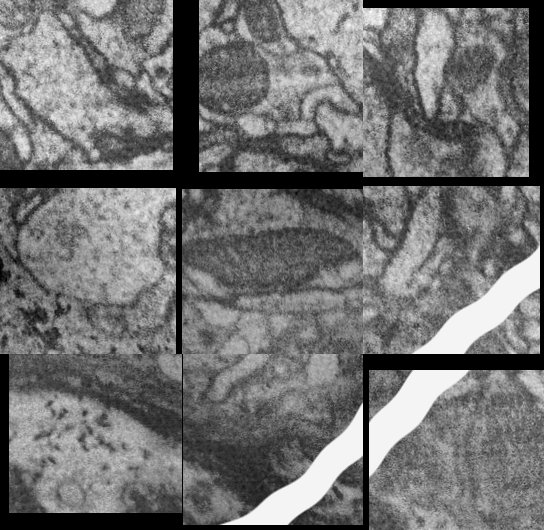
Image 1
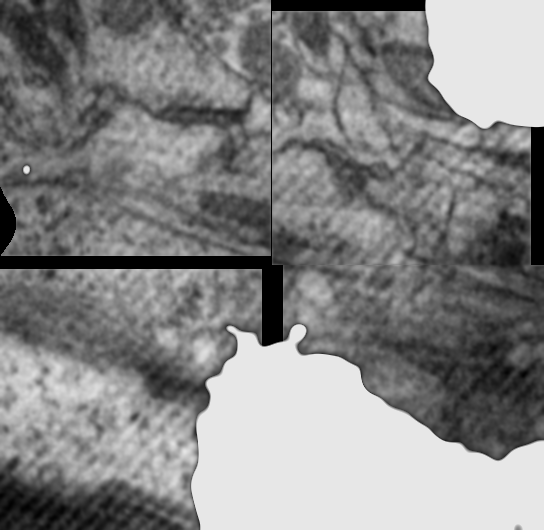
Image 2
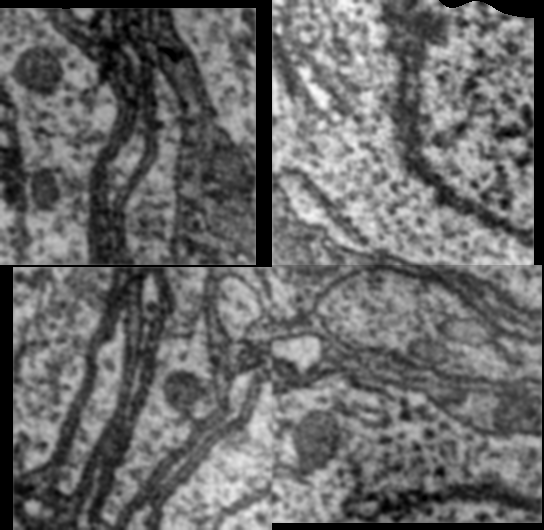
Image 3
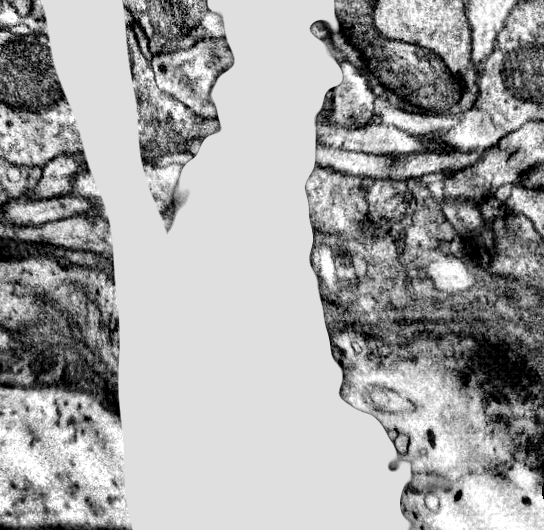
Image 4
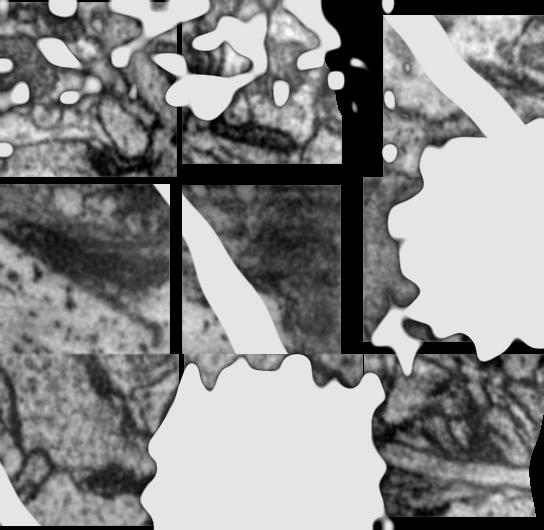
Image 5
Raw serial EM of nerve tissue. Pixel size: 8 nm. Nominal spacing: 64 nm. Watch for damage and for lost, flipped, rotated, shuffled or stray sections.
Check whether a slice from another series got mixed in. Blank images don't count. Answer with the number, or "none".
3

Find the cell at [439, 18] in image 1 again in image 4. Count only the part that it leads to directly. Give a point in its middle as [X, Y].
[489, 0]

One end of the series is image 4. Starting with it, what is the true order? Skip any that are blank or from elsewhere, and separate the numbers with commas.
4, 2, 5, 1

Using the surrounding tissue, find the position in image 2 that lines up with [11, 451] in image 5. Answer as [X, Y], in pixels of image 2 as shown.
[84, 81]

